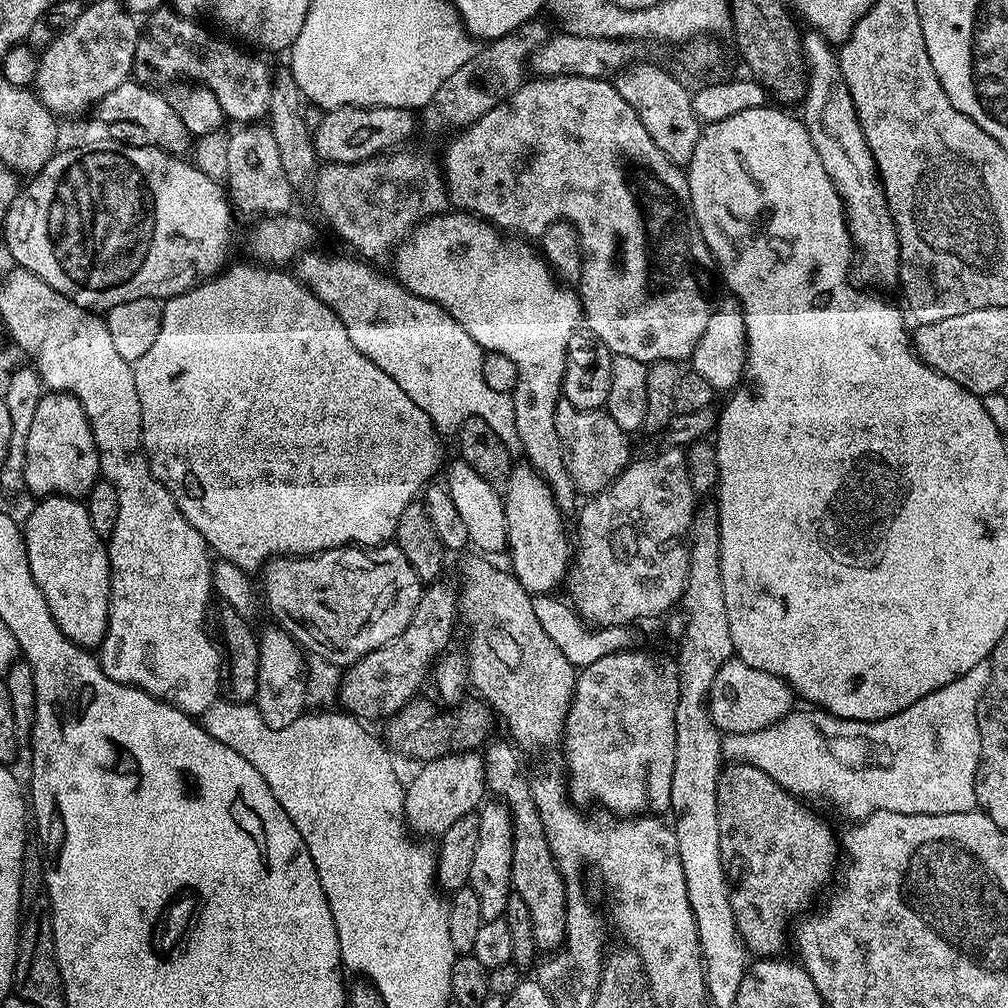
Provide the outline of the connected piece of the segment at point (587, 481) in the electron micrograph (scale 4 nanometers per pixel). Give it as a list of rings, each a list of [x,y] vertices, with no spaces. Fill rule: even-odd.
[[[561,398],[556,401],[556,429],[558,442],[562,442],[562,462],[566,462],[566,470],[570,474],[577,493],[595,494],[604,491],[621,476],[633,459],[634,453],[628,445],[629,433],[624,432],[622,426],[618,426],[618,422],[614,422],[614,418],[608,416],[607,411],[587,412],[581,408],[575,408],[568,400]]]

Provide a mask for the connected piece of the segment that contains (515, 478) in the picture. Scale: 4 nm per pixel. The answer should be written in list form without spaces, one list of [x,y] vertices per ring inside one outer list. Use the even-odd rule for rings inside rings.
[[[520,462],[515,465],[506,482],[506,490],[503,495],[503,502],[506,514],[506,526],[508,527],[508,543],[506,556],[512,559],[510,571],[516,577],[523,588],[529,594],[555,593],[556,587],[565,583],[570,567],[570,538],[564,534],[564,526],[560,522],[562,513],[560,507],[556,505],[554,494],[550,486],[527,462]]]

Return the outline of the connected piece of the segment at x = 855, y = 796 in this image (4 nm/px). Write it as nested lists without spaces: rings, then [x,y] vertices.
[[[988,660],[978,662],[978,666],[973,666],[971,670],[966,670],[962,678],[942,686],[937,692],[931,692],[914,706],[902,710],[885,720],[843,720],[837,716],[831,716],[829,712],[823,710],[808,710],[812,712],[799,712],[793,710],[778,722],[766,726],[766,730],[758,730],[750,734],[741,736],[725,735],[722,740],[722,752],[729,761],[737,764],[749,764],[774,778],[786,791],[795,794],[800,798],[808,796],[825,796],[838,811],[850,819],[852,822],[863,822],[870,814],[875,812],[897,812],[898,814],[950,814],[951,812],[970,812],[976,808],[976,771],[980,761],[980,735],[978,734],[978,702],[983,698],[986,686],[990,682],[991,663]]]

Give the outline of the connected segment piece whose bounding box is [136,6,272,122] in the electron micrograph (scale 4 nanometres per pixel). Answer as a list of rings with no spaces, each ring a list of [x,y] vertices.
[[[161,6],[147,17],[140,33],[140,41],[136,44],[136,59],[142,65],[149,64],[160,72],[181,72],[184,76],[193,76],[193,81],[199,82],[203,87],[209,88],[216,96],[219,111],[224,111],[232,122],[252,122],[269,115],[272,92],[270,92],[270,80],[268,70],[263,62],[251,51],[237,46],[231,39],[219,40],[207,32],[203,23],[195,19],[180,15],[179,12],[168,6]]]

